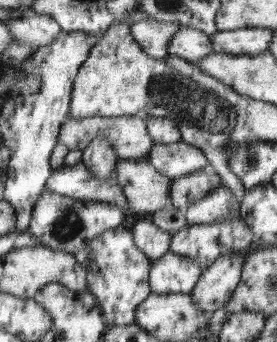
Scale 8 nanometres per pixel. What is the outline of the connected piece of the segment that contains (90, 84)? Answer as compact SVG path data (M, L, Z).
M116 21L108 31L96 37L88 58L80 65L75 78L74 90L71 96L70 115L74 119L91 116L119 117L168 117L178 125L182 140L188 144L196 144L196 148L220 148L224 140L228 140L228 132L234 130L236 119L230 109L212 91L206 90L196 81L178 74L174 76L174 69L166 64L164 59L155 59L141 50L138 42L134 41L131 26L124 21Z

